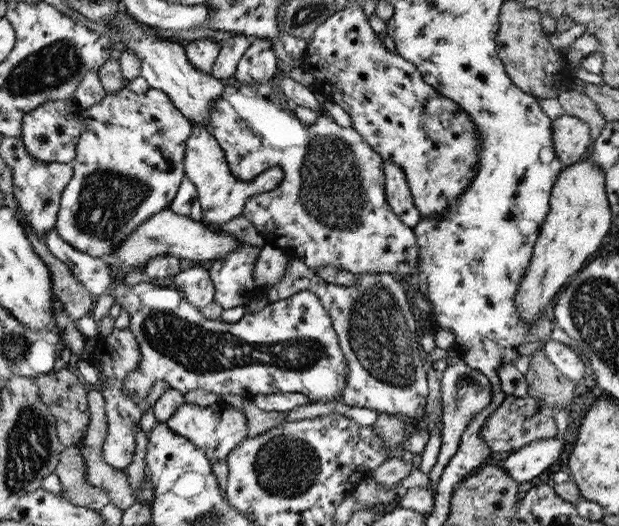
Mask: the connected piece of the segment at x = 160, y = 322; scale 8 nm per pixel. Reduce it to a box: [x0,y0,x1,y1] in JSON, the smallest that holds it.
[113,280,347,403]

